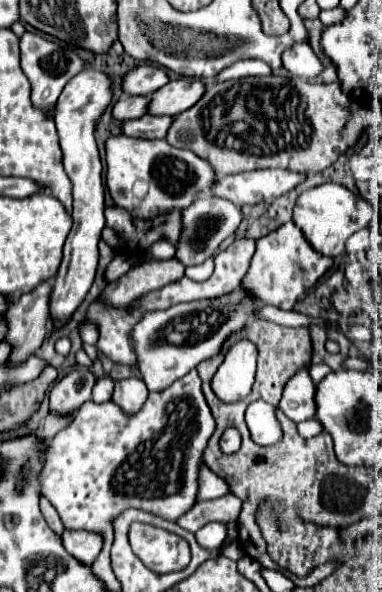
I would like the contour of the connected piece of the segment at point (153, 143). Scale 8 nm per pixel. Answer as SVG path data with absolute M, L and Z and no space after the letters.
M117 135L109 137L107 145L107 187L115 203L131 213L131 217L137 219L155 219L159 215L165 215L173 211L175 207L187 209L199 193L211 195L213 185L217 183L217 173L213 171L211 163L197 157L189 149L177 149L169 145L165 139L137 139L137 137L127 137L127 135Z

